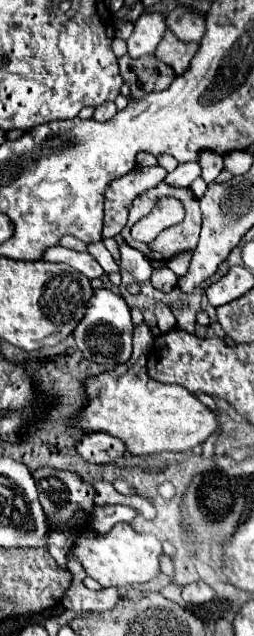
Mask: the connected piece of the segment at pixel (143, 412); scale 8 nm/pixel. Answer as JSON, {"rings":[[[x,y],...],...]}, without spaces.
{"rings":[[[143,321],[135,327],[133,355],[113,371],[87,379],[89,405],[77,419],[77,427],[85,431],[107,431],[123,439],[131,455],[151,455],[161,451],[187,451],[203,445],[219,427],[215,413],[205,407],[193,393],[181,385],[165,385],[147,375],[147,355],[153,335]]]}

